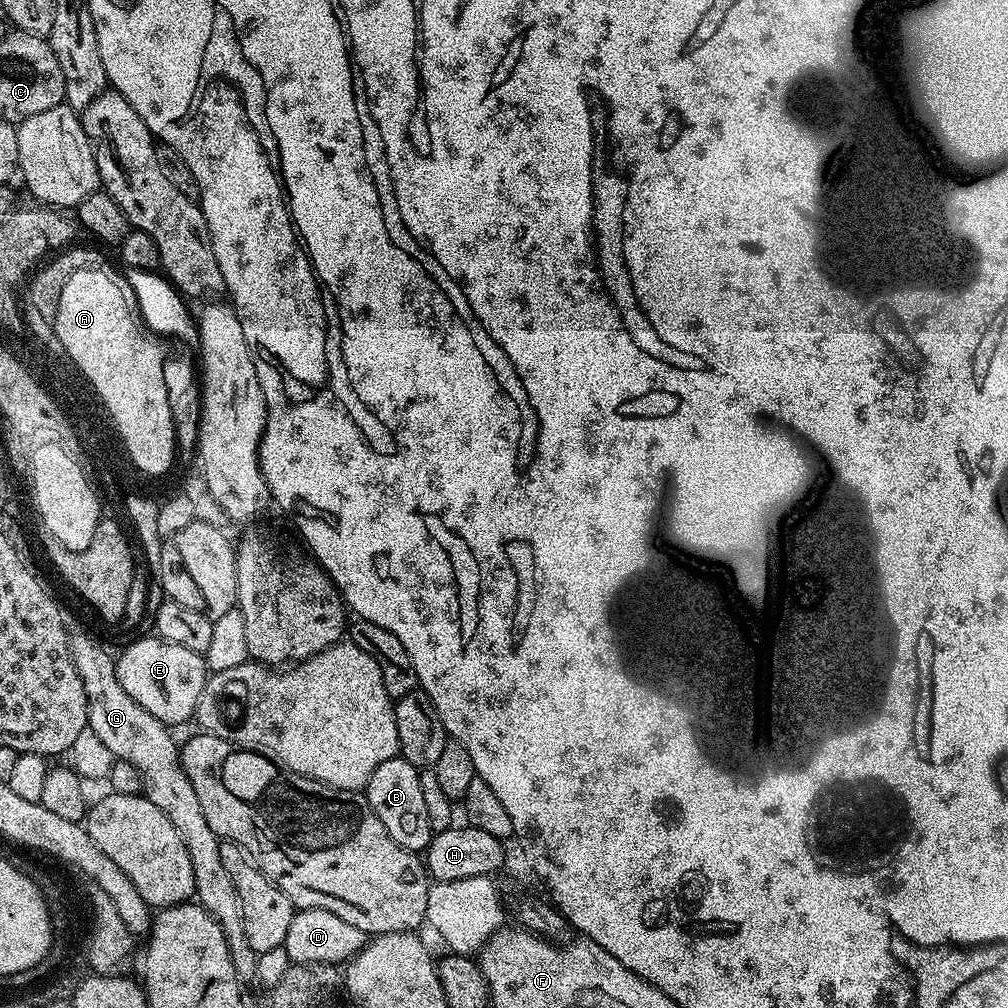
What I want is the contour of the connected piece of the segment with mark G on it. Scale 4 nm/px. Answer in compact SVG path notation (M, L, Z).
M73 635L72 661L82 678L82 686L86 686L86 702L88 703L88 727L92 728L110 754L117 760L130 762L142 781L143 795L148 797L166 818L178 830L182 842L186 846L186 854L190 854L190 866L194 866L195 899L222 926L226 934L226 942L230 946L230 958L241 978L252 978L256 975L256 957L258 953L246 942L246 934L242 926L242 902L238 902L238 890L234 890L234 881L226 874L226 866L222 866L220 853L220 837L210 830L210 822L206 822L206 814L202 814L202 806L198 802L198 794L194 794L194 786L180 764L180 748L170 738L169 725L162 723L150 710L142 710L126 690L122 690L122 682L116 677L116 661L113 653L99 648L88 636Z

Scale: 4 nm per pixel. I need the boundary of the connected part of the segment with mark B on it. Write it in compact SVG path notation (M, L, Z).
M395 756L382 762L382 766L378 766L374 774L370 774L366 789L368 804L374 810L374 814L378 814L378 822L386 826L386 834L390 834L390 838L394 838L398 846L417 854L427 849L434 835L430 818L426 818L420 774L421 769L406 762L403 756Z

